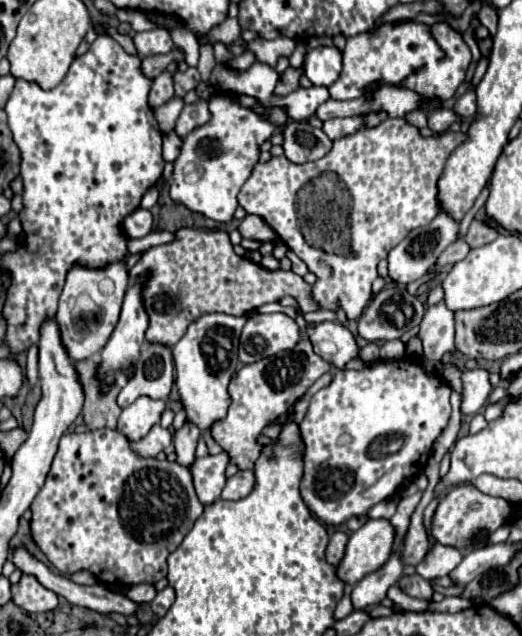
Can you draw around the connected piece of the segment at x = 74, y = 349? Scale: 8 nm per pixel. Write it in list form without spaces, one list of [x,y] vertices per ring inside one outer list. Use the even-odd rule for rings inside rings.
[[[126,259],[116,261],[116,263],[108,263],[106,267],[100,267],[100,269],[88,269],[84,265],[74,265],[68,271],[66,285],[64,285],[64,291],[60,295],[60,307],[58,307],[58,313],[56,313],[56,321],[60,325],[62,343],[68,351],[68,355],[74,361],[88,359],[94,353],[104,349],[104,345],[108,343],[108,339],[110,339],[110,335],[112,335],[112,331],[118,323],[120,307],[122,307],[128,283],[130,283],[130,275],[128,275]],[[80,295],[88,295],[96,303],[98,309],[96,309],[96,313],[92,313],[92,317],[90,315],[88,317],[78,317],[78,313],[74,311],[76,301],[78,301]]]

